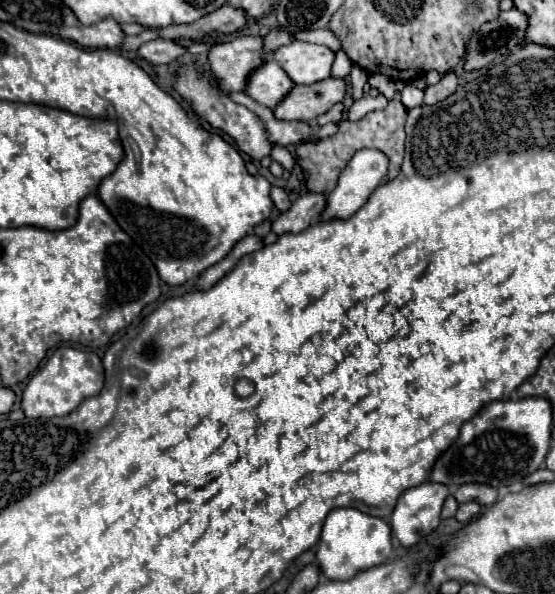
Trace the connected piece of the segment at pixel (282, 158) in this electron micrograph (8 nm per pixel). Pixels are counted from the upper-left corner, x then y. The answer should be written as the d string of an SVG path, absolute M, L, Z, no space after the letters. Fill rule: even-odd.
M273 146L271 160L277 160L277 162L283 166L283 178L289 178L291 170L293 170L293 166L295 166L295 160L293 160L291 152L289 152L285 146Z

